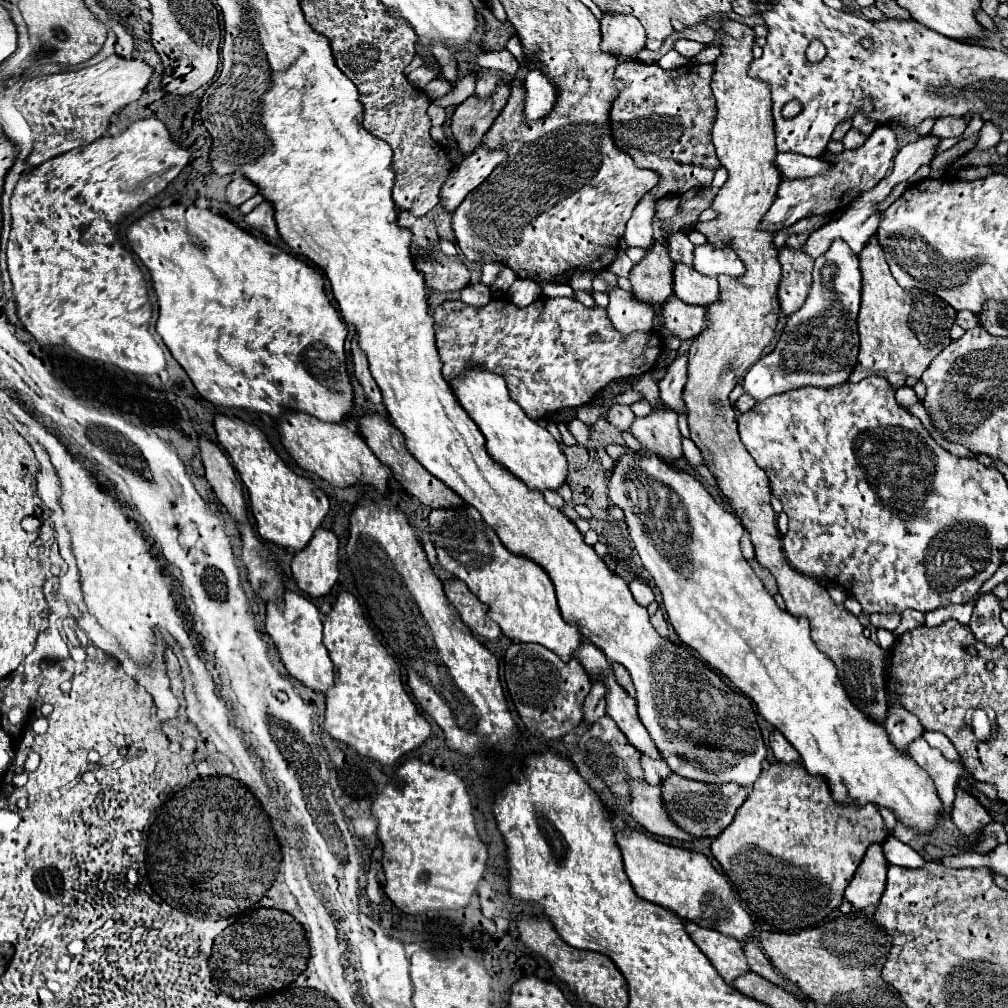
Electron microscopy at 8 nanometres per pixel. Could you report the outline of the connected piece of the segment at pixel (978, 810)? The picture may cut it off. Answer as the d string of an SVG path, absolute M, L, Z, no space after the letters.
M960 787L956 789L956 799L952 803L950 817L952 817L954 825L968 837L974 837L992 821L988 811Z

